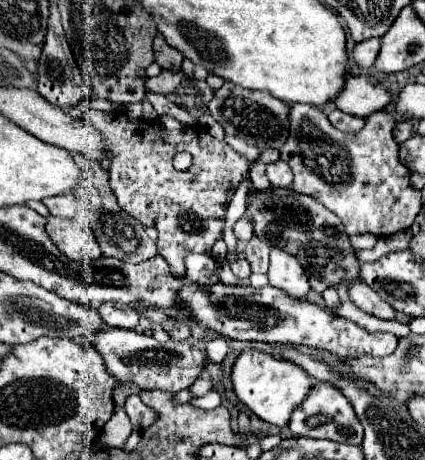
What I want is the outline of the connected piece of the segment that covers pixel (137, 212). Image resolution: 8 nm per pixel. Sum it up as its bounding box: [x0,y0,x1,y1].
[85,110,249,276]

